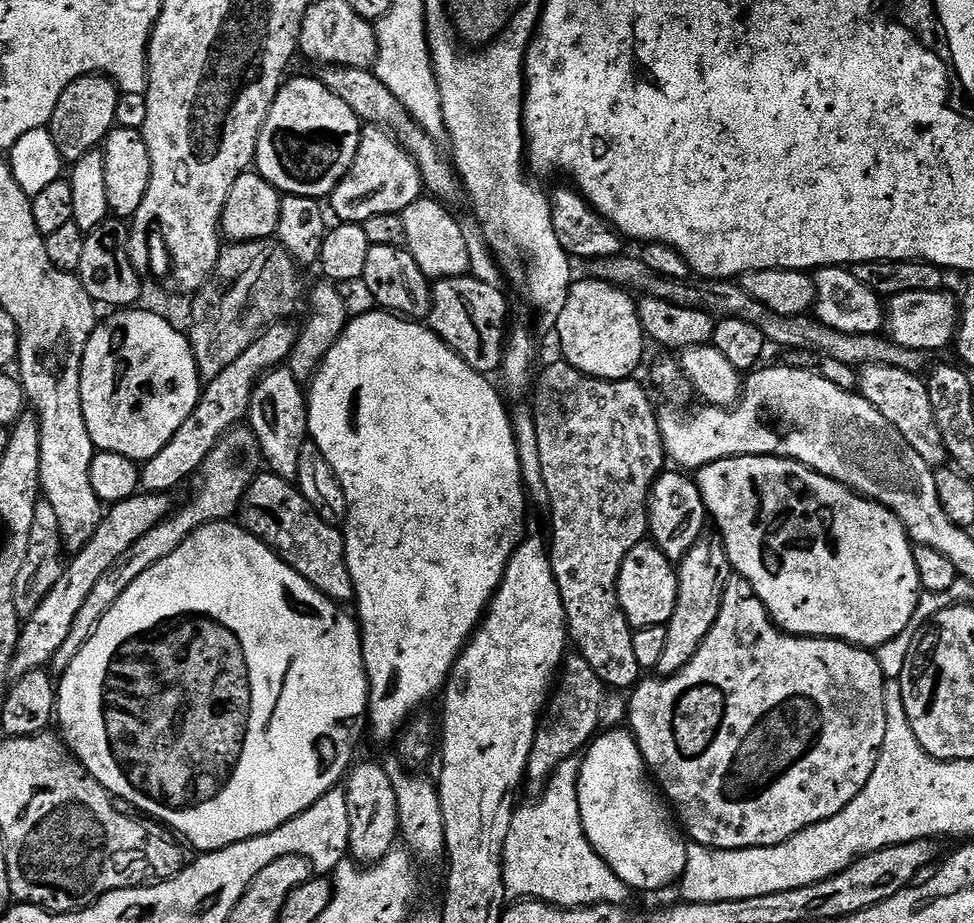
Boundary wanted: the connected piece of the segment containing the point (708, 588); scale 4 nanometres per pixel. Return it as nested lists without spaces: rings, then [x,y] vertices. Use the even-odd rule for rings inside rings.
[[[702,538],[679,561],[676,569],[678,578],[678,598],[674,606],[674,614],[667,622],[666,650],[662,654],[655,675],[660,678],[676,676],[698,654],[706,634],[714,626],[720,613],[722,598],[734,569],[724,549],[724,541],[719,538]]]

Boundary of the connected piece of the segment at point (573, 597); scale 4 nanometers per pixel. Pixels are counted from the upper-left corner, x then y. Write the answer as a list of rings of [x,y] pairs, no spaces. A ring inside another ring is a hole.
[[[563,358],[546,365],[539,376],[540,373],[534,380],[536,397],[530,403],[530,411],[538,434],[542,478],[552,503],[550,559],[566,610],[568,635],[575,651],[590,662],[590,670],[598,674],[605,686],[631,690],[640,683],[642,669],[634,654],[634,629],[628,624],[620,605],[616,583],[620,577],[620,563],[626,554],[630,554],[634,546],[645,543],[649,535],[648,497],[652,494],[652,484],[666,468],[660,417],[657,409],[652,409],[647,390],[636,378],[595,380]]]

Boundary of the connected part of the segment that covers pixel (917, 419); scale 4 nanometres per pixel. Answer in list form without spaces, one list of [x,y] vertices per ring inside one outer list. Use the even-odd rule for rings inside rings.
[[[869,364],[859,369],[858,392],[875,406],[878,414],[886,418],[886,422],[895,426],[898,434],[902,434],[902,438],[906,438],[906,442],[910,442],[910,446],[914,446],[918,454],[922,454],[927,464],[936,466],[945,459],[942,434],[938,434],[938,426],[934,424],[934,410],[930,406],[928,385],[917,373],[894,370],[894,366]]]

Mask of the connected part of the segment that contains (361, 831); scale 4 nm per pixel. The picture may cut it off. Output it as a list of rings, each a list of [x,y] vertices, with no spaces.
[[[360,764],[347,773],[346,791],[350,810],[350,849],[351,859],[365,866],[376,864],[389,850],[397,847],[400,836],[398,822],[398,798],[394,794],[389,769],[380,764]]]

